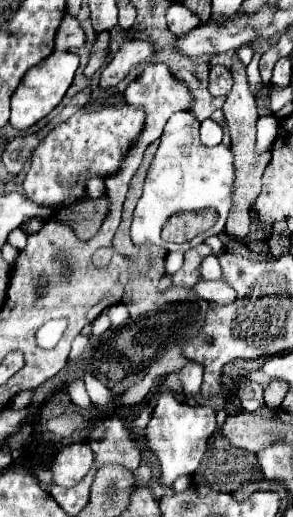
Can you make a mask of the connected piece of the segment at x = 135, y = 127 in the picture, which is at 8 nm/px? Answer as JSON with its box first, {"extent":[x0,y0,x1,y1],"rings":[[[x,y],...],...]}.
{"extent":[23,105,143,207],"rings":[[[129,105],[103,107],[99,111],[79,109],[69,121],[57,125],[35,149],[31,169],[23,183],[25,195],[39,205],[61,207],[75,203],[83,195],[77,191],[85,191],[89,177],[107,177],[119,169],[123,155],[143,129],[143,115],[143,109]]]}

